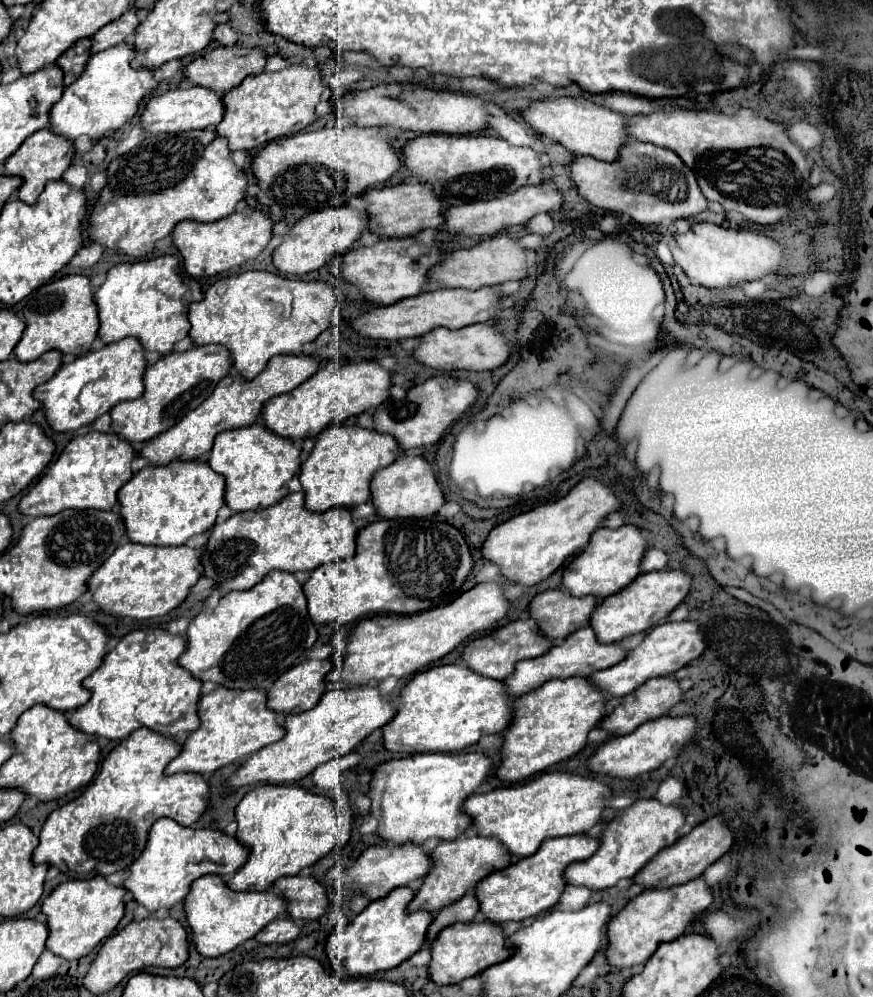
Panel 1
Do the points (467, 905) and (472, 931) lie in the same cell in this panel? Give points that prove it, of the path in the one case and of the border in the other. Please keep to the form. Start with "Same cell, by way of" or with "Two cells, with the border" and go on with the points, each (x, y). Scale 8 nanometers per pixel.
Two cells, with the border (430, 950), (440, 932), (444, 931), (444, 928), (458, 922), (466, 923), (472, 921)

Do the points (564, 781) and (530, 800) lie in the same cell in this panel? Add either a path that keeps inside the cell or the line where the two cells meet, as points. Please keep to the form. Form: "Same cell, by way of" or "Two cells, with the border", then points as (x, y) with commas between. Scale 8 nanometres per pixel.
Same cell, by way of (553, 790), (549, 797)

